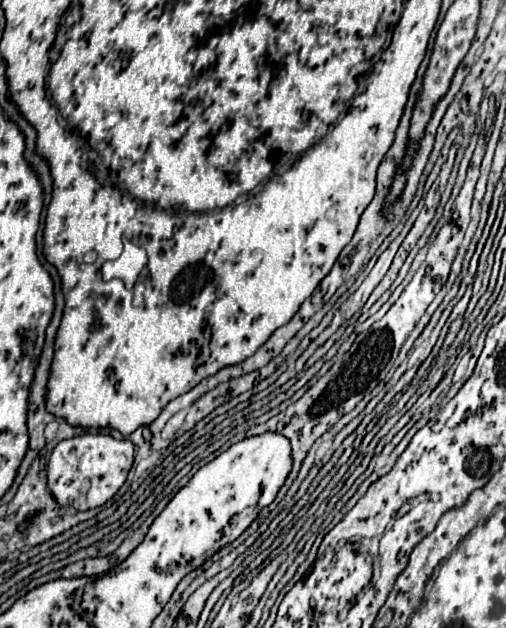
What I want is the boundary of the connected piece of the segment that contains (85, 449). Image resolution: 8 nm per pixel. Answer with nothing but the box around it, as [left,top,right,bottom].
[46,432,134,512]

